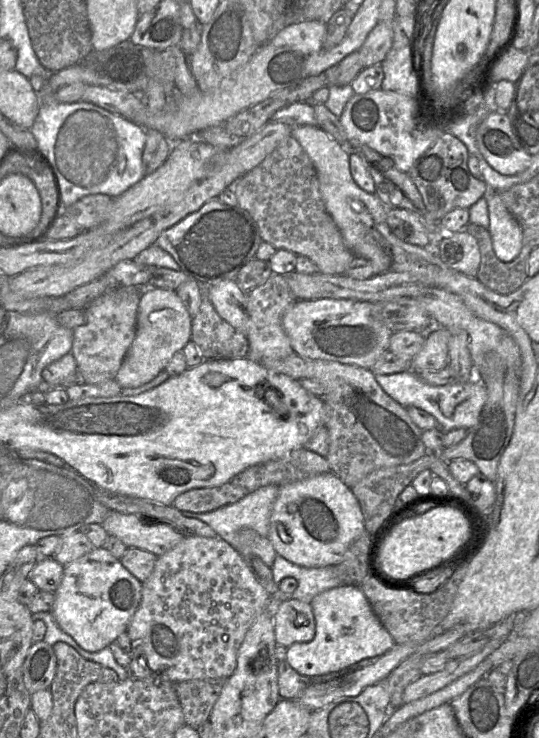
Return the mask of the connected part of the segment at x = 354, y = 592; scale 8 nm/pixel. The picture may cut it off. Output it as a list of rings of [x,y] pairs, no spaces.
[[[342,585],[326,590],[315,596],[309,604],[312,607],[316,622],[315,637],[310,642],[294,643],[286,649],[287,662],[301,675],[315,678],[340,672],[364,659],[380,656],[396,645],[358,586]]]

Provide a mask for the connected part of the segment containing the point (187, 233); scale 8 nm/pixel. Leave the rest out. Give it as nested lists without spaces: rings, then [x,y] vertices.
[[[212,199],[196,212],[163,231],[155,244],[171,254],[185,274],[206,285],[215,285],[223,280],[233,280],[239,270],[255,258],[262,242],[258,225],[248,211],[239,206],[227,205],[219,199]]]

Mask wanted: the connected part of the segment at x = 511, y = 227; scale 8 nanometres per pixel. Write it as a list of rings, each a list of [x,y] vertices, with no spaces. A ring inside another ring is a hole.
[[[489,189],[484,195],[489,212],[489,232],[493,250],[497,258],[503,262],[513,261],[522,248],[522,227],[508,211],[499,196],[499,192]]]

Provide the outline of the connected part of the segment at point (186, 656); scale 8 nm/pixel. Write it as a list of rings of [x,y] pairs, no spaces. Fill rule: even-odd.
[[[186,536],[175,547],[158,557],[151,576],[143,583],[140,606],[129,622],[126,631],[131,639],[133,658],[144,657],[154,673],[166,677],[174,683],[195,679],[229,678],[236,669],[238,651],[247,632],[257,618],[265,611],[268,611],[270,601],[271,594],[262,586],[244,557],[229,543],[220,537]]]

